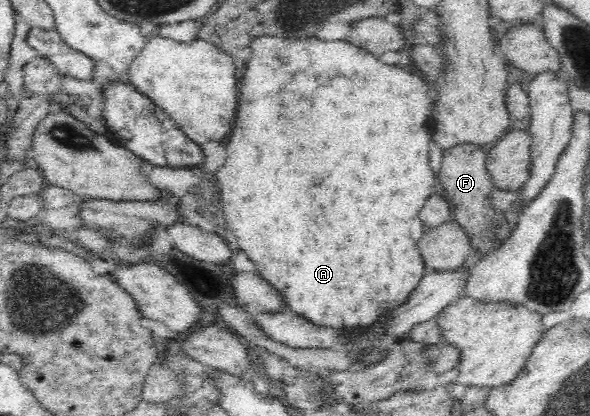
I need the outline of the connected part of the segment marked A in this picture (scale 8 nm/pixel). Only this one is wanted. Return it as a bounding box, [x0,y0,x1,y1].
[215,36,437,347]

